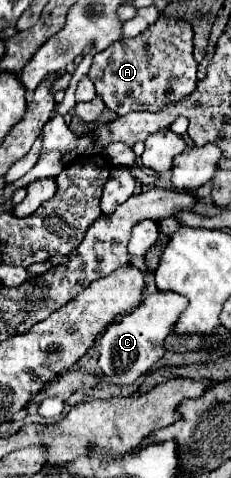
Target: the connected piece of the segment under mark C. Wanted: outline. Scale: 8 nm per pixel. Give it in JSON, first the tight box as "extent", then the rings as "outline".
{"extent":[99,293,187,385],"outline":[[[151,293],[147,299],[135,307],[131,313],[127,313],[121,321],[111,323],[107,331],[99,339],[99,369],[105,377],[109,377],[109,383],[113,385],[131,385],[141,375],[149,373],[153,365],[163,357],[165,347],[163,341],[171,333],[171,327],[187,307],[187,299],[179,293]]]}

